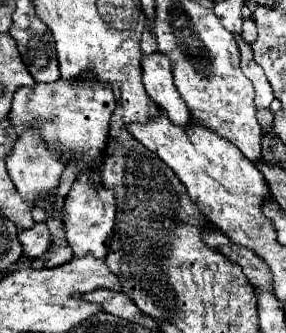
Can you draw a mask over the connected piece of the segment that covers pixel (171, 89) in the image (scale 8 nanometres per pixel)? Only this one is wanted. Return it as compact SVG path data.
M161 52L143 56L141 68L143 68L143 84L145 84L145 90L151 96L151 100L169 114L169 120L173 124L187 126L189 112L173 84L171 62L167 60L167 56L163 56Z

